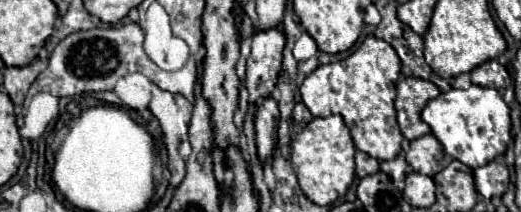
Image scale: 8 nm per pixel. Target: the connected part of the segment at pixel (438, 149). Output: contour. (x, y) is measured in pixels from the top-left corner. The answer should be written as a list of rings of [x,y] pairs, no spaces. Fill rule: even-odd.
[[[433,134],[421,136],[417,140],[409,142],[407,150],[407,162],[411,168],[419,174],[435,176],[439,170],[443,170],[453,158],[443,150],[439,140]]]

